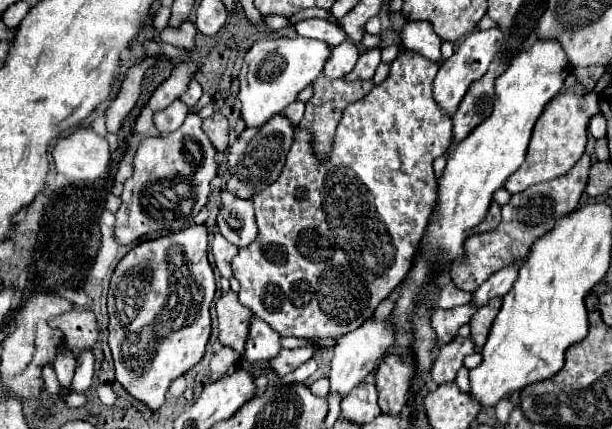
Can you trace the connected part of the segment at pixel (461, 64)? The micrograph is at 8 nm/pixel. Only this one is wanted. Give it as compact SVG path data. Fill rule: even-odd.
M498 28L474 30L474 32L470 32L470 36L464 38L464 42L460 44L460 48L440 66L438 76L434 78L434 100L436 100L436 104L448 116L452 116L458 110L458 106L460 106L466 90L470 88L470 84L474 80L478 80L478 78L484 76L484 72L488 70L490 62L494 60L496 52L502 48L502 44L504 44L504 34L500 34Z

